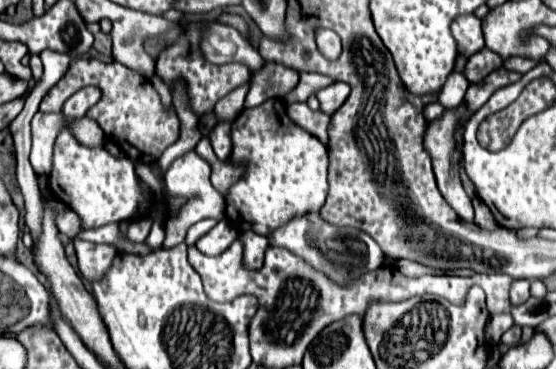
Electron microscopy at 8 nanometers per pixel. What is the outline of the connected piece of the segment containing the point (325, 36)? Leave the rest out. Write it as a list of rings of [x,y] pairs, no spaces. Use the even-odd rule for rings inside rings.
[[[318,30],[318,36],[316,36],[316,44],[318,44],[318,50],[330,58],[330,60],[336,60],[342,52],[342,44],[340,44],[340,36],[332,30]]]

